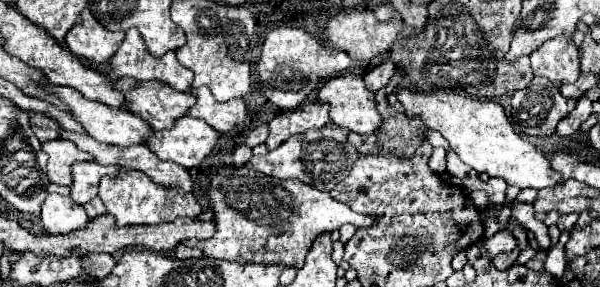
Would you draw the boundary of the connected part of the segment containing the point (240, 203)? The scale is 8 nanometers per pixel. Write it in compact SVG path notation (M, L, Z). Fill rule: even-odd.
M222 169L214 177L208 189L210 207L214 209L216 233L214 239L206 241L184 241L186 247L198 247L206 257L228 259L228 261L256 261L262 265L280 263L284 267L300 269L312 241L320 233L338 231L342 225L350 223L356 229L374 225L378 217L354 213L346 203L336 201L330 193L318 191L316 187L304 185L296 179L276 179L264 177L252 169Z

